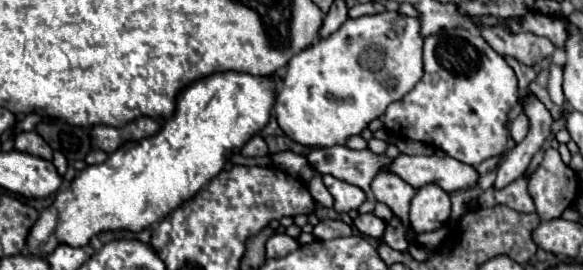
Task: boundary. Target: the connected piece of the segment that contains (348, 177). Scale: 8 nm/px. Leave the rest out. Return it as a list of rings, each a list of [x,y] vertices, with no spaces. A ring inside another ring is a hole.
[[[332,145],[332,147],[320,147],[310,151],[306,157],[310,165],[324,173],[334,175],[336,179],[342,179],[346,183],[358,185],[366,193],[370,193],[370,183],[374,175],[384,167],[388,167],[400,151],[394,145],[388,145],[384,153],[372,153],[370,149],[350,149],[346,145]]]

